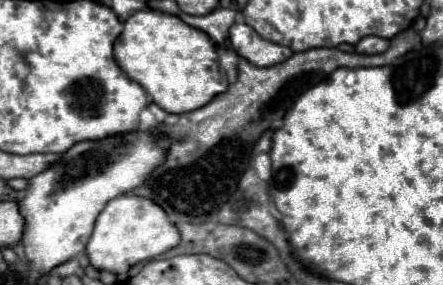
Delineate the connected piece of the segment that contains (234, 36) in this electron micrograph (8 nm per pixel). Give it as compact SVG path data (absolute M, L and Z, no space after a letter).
M238 21L230 27L230 43L240 57L248 59L256 67L272 67L286 61L292 55L290 47L262 39L244 21Z

